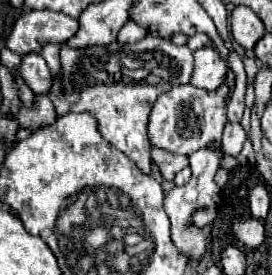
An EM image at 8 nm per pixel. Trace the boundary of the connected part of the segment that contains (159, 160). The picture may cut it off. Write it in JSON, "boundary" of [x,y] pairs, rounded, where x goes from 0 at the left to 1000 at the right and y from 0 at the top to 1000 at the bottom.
{"boundary":[[[555,531],[555,582],[563,596],[585,611],[592,640],[607,655],[636,655],[643,633],[680,611],[695,596],[695,575],[688,567],[651,567],[651,560],[629,560],[629,553],[607,553],[607,545],[585,545],[577,531]]]}

